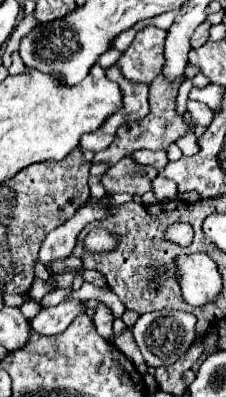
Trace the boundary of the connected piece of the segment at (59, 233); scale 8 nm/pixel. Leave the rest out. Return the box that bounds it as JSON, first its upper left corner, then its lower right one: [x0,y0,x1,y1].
[39,205,109,269]

